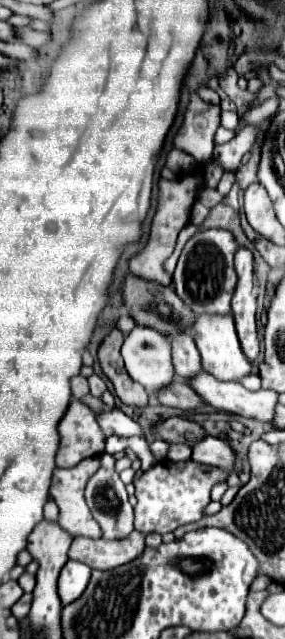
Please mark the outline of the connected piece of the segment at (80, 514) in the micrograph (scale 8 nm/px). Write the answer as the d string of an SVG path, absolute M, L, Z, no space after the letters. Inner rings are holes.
M85 459L81 465L71 469L55 469L53 481L51 481L51 497L59 507L59 525L65 529L71 537L89 537L97 539L101 537L101 529L97 521L93 519L83 491L87 481L97 473L99 459Z

